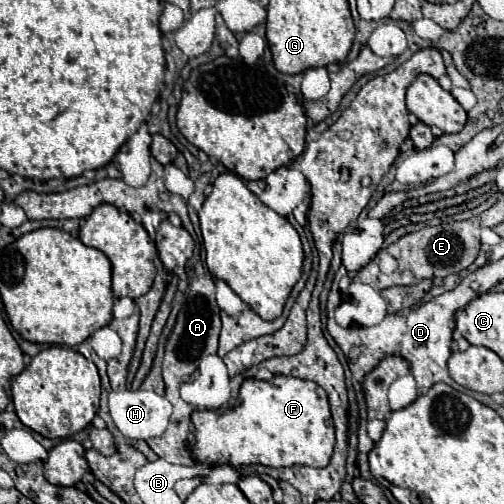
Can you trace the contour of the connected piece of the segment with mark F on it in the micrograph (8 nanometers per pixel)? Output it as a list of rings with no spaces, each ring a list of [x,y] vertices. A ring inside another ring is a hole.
[[[273,376],[269,382],[247,378],[241,384],[237,406],[225,410],[195,410],[191,414],[191,422],[195,426],[195,442],[187,444],[189,454],[197,464],[207,466],[263,464],[271,468],[285,468],[305,464],[313,468],[323,468],[329,464],[335,446],[335,428],[325,390],[311,380],[301,380],[293,376]]]

